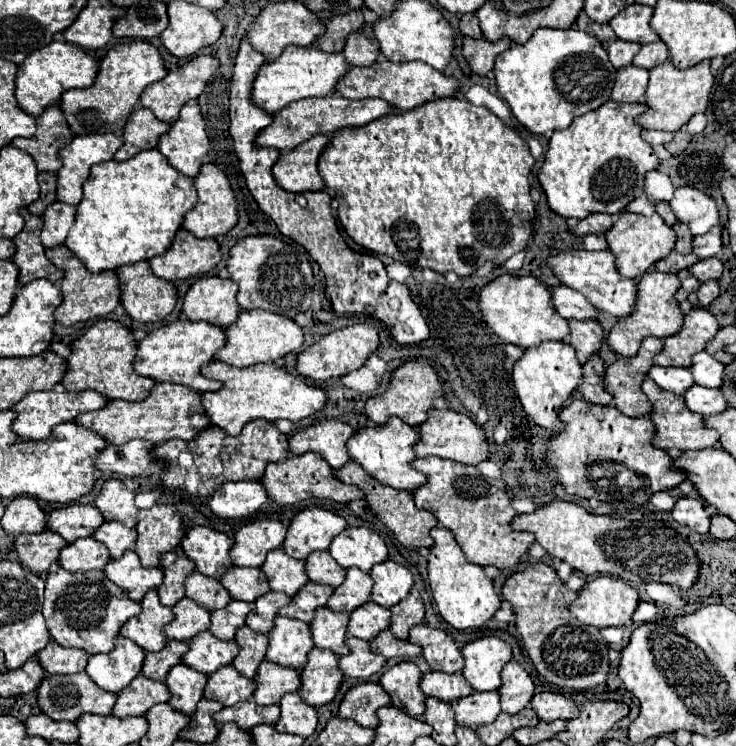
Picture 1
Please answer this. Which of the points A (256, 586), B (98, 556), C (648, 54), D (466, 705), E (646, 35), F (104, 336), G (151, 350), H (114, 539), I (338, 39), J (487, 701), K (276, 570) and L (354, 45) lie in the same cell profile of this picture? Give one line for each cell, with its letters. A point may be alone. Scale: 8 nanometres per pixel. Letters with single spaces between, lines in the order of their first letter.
A
B
C
D J
E
F
G
H
I
K
L

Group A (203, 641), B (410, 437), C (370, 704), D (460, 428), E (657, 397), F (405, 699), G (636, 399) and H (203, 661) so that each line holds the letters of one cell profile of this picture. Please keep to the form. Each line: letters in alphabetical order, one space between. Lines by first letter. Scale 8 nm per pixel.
A H
B
C
D
E
F
G

